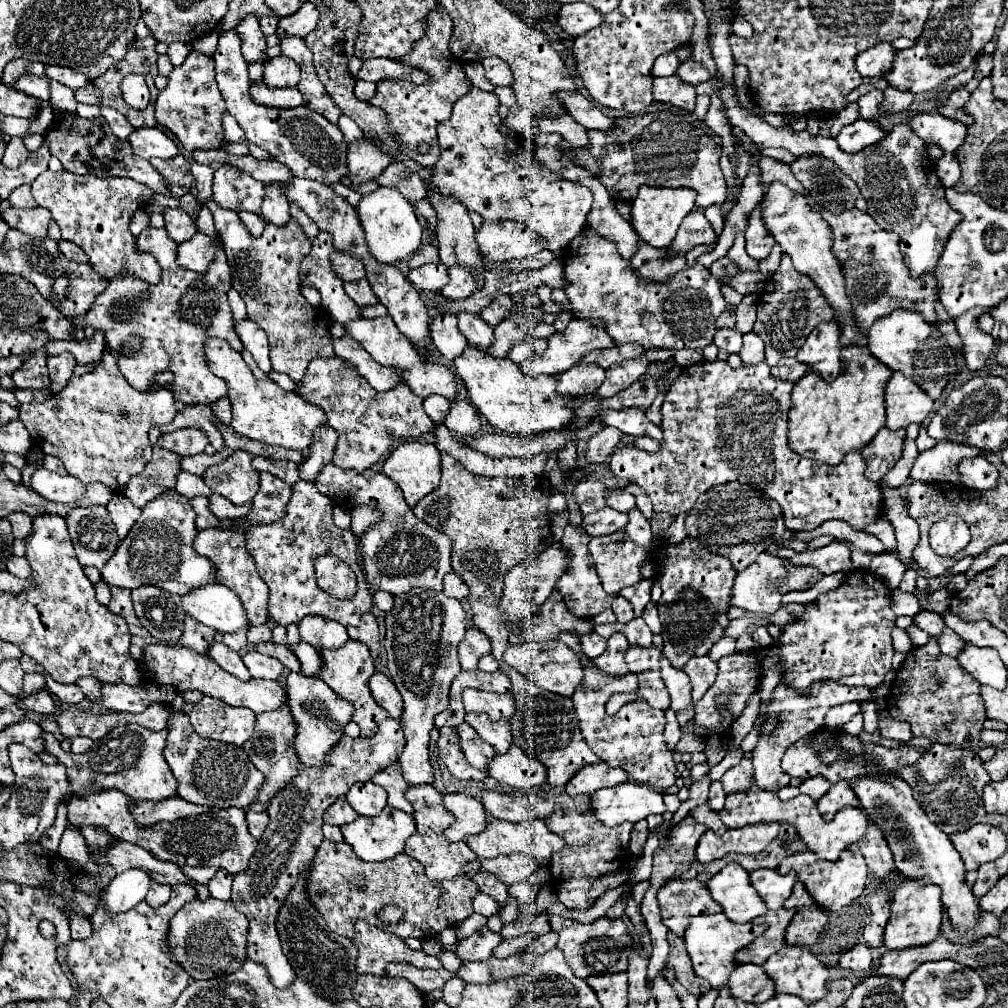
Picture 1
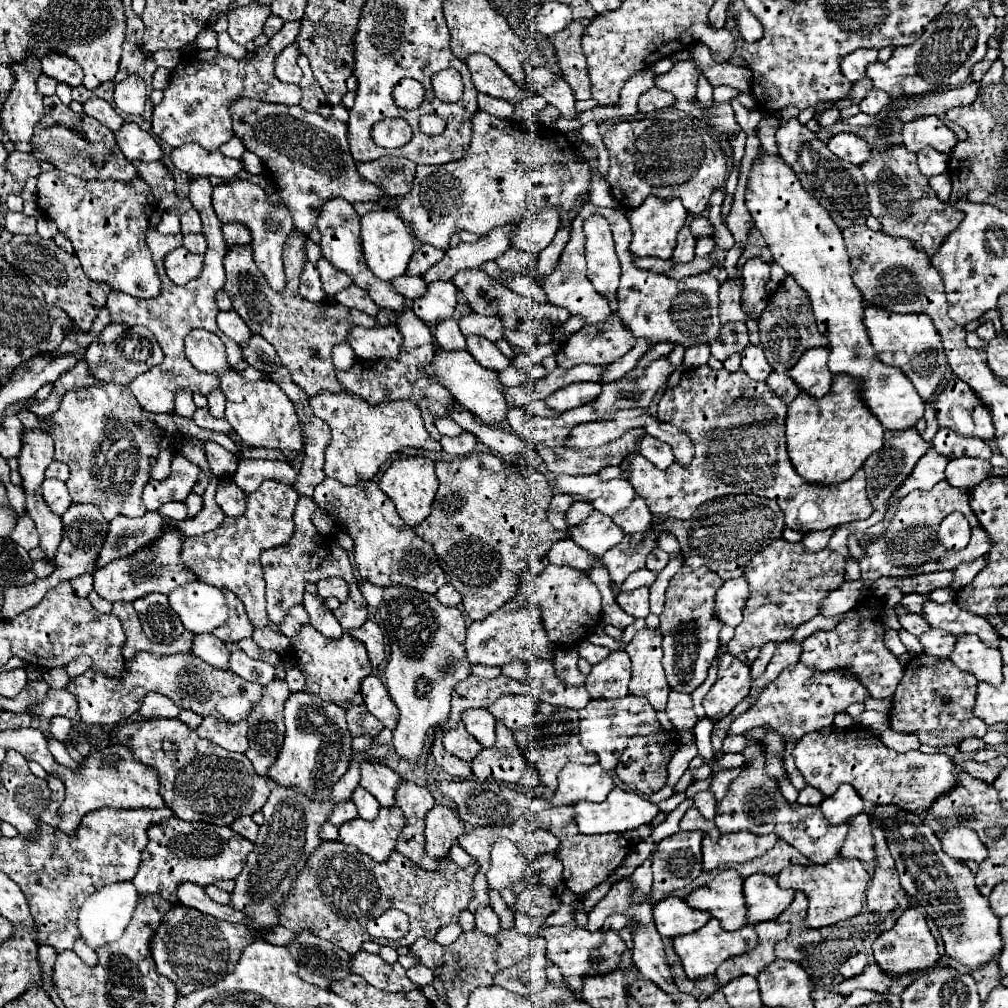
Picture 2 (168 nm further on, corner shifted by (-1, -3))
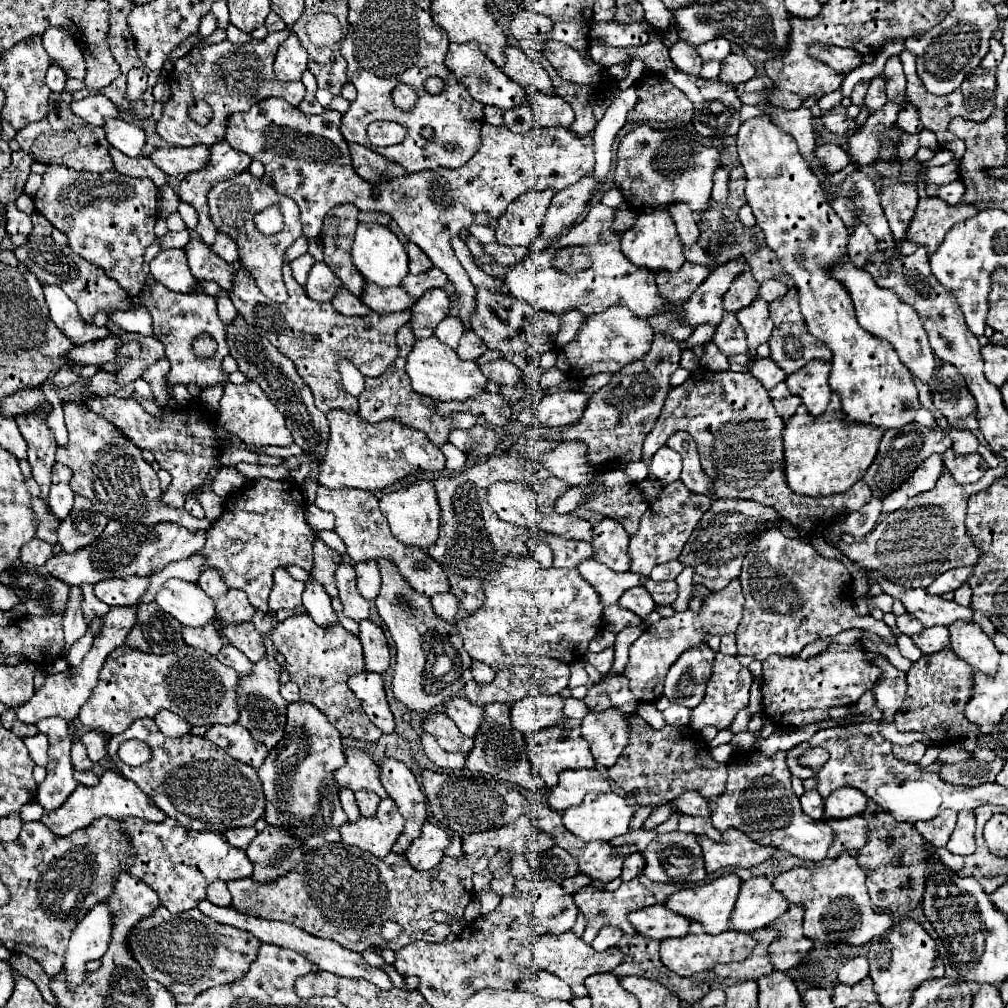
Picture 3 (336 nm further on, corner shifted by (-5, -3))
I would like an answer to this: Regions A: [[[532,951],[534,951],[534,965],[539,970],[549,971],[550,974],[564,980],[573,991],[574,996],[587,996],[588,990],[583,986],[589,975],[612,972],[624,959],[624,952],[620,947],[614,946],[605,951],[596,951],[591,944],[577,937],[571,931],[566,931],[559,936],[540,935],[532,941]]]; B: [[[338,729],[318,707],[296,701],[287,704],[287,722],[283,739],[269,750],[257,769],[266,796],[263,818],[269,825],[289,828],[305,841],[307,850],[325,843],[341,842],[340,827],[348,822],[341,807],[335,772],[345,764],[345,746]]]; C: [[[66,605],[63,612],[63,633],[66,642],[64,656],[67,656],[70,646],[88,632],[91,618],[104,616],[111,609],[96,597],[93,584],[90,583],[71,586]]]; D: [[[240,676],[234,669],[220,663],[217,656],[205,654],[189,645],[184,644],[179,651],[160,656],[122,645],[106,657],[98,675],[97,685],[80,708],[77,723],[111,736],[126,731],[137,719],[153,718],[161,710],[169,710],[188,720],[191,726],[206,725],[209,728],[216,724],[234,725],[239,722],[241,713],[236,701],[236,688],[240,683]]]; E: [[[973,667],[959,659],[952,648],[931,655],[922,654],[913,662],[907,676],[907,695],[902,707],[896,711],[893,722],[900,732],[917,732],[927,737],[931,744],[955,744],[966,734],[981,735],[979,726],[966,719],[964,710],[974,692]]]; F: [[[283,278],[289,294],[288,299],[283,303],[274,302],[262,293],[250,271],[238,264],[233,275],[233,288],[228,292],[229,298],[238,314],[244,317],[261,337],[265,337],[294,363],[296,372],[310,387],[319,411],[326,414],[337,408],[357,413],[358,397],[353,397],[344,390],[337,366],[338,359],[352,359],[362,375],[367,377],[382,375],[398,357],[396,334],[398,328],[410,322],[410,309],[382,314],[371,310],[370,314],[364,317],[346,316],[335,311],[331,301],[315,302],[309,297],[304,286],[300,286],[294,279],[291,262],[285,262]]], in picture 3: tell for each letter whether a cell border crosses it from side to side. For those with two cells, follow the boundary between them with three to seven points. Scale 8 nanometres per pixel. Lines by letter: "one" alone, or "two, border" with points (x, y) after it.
A: one
B: one
C: two, border (81, 586), (82, 600), (80, 608), (82, 616), (88, 622)
D: one
E: one
F: one

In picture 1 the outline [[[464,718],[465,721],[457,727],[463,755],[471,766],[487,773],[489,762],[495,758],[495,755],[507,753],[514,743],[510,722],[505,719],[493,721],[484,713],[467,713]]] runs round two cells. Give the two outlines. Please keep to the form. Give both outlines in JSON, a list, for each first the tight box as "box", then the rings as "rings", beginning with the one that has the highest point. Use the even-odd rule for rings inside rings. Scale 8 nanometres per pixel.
[{"box":[464,713,514,755],"rings":[[[467,713],[464,718],[464,722],[473,727],[482,740],[495,747],[497,755],[507,753],[514,743],[508,720],[493,721],[484,713]]]},{"box":[457,722,497,773],"rings":[[[465,722],[457,727],[457,731],[459,739],[461,739],[461,750],[463,750],[467,762],[477,770],[487,773],[489,762],[497,755],[495,747],[486,740],[482,740],[477,731],[474,731],[474,728]]]}]

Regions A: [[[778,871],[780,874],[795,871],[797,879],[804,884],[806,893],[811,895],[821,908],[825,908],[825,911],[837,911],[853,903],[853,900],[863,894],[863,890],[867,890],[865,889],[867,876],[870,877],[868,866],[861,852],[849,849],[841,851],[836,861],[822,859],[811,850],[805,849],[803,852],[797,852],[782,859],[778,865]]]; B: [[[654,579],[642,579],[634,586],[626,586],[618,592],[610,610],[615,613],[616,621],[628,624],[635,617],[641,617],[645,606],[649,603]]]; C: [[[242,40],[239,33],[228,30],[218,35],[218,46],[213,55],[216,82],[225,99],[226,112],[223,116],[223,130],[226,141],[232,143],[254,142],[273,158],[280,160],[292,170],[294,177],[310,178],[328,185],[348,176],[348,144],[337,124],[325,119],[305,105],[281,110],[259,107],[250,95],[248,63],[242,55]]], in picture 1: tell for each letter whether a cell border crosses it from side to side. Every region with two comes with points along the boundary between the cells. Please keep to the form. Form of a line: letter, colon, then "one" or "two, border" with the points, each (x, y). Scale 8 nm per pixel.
A: one
B: two, border (618, 597), (624, 597), (628, 601), (636, 616)
C: two, border (227, 111), (234, 117), (244, 132), (246, 140)

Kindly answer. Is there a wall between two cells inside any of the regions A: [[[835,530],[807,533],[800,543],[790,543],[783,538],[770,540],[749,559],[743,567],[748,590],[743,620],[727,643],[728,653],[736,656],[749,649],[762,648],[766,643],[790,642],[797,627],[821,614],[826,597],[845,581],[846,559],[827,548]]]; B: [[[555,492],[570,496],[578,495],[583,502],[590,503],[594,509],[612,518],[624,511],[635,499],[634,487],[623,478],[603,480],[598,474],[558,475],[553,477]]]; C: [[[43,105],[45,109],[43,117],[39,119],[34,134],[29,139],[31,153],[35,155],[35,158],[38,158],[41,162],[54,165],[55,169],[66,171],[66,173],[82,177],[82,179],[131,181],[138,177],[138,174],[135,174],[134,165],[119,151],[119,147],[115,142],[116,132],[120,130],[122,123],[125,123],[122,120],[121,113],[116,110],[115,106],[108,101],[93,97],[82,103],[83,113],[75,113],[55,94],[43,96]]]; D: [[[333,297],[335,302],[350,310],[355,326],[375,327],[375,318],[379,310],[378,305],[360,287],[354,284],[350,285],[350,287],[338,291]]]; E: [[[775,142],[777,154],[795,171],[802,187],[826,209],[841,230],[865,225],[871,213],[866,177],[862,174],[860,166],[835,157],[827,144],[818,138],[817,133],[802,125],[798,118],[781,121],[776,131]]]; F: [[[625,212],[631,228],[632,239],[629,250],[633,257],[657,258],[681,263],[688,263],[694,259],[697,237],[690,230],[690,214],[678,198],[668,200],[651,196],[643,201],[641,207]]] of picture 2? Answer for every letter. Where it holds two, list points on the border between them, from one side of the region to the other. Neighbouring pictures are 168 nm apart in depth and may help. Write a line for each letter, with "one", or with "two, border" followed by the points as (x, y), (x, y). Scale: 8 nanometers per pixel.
A: two, border (801, 542), (808, 551), (826, 548)
B: one
C: two, border (82, 113), (95, 118), (114, 134)
D: two, border (350, 310), (360, 310), (365, 314), (375, 317)
E: one
F: two, border (688, 221), (677, 233), (671, 259)

